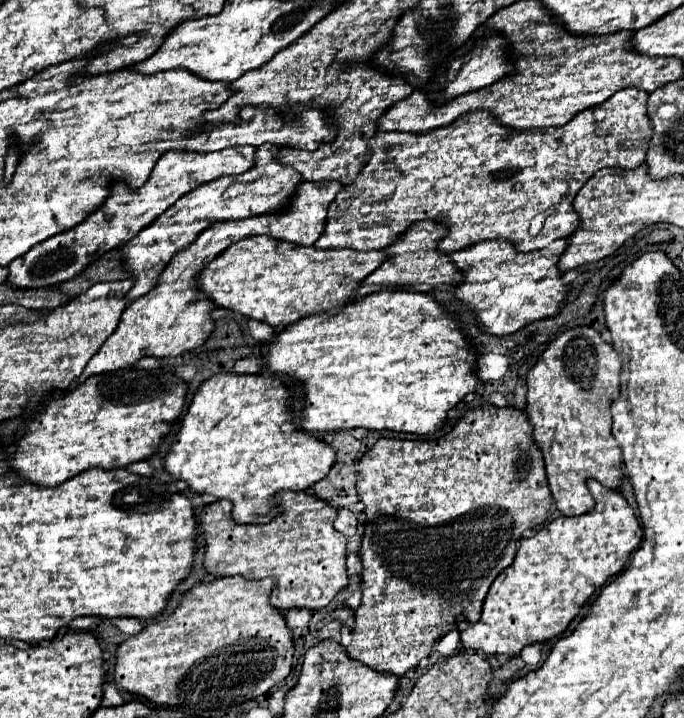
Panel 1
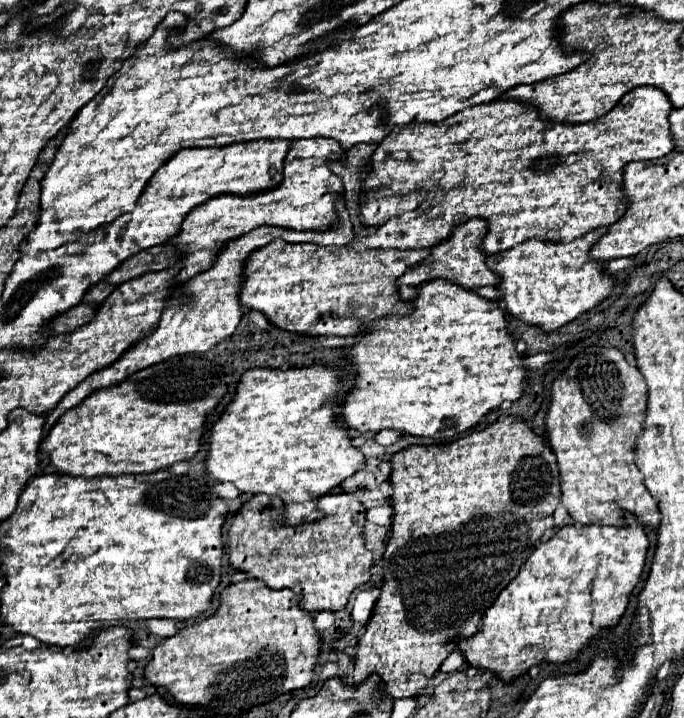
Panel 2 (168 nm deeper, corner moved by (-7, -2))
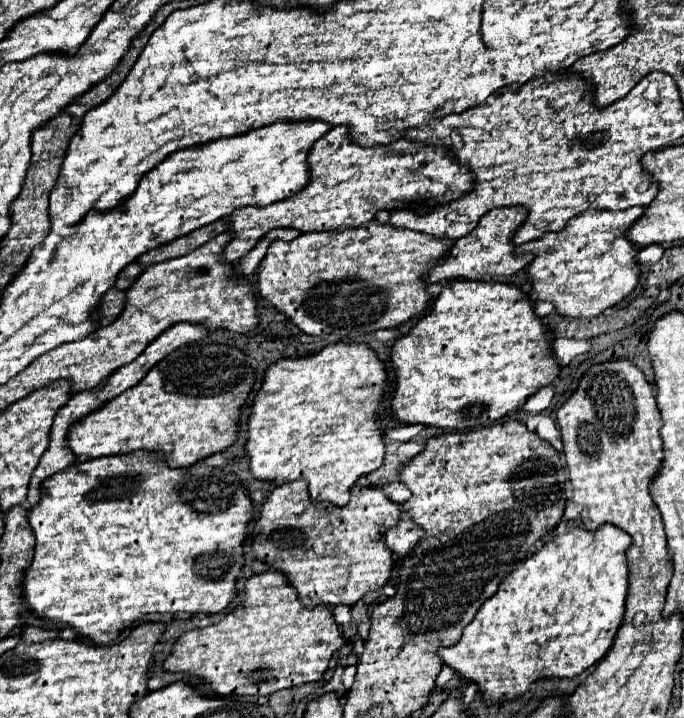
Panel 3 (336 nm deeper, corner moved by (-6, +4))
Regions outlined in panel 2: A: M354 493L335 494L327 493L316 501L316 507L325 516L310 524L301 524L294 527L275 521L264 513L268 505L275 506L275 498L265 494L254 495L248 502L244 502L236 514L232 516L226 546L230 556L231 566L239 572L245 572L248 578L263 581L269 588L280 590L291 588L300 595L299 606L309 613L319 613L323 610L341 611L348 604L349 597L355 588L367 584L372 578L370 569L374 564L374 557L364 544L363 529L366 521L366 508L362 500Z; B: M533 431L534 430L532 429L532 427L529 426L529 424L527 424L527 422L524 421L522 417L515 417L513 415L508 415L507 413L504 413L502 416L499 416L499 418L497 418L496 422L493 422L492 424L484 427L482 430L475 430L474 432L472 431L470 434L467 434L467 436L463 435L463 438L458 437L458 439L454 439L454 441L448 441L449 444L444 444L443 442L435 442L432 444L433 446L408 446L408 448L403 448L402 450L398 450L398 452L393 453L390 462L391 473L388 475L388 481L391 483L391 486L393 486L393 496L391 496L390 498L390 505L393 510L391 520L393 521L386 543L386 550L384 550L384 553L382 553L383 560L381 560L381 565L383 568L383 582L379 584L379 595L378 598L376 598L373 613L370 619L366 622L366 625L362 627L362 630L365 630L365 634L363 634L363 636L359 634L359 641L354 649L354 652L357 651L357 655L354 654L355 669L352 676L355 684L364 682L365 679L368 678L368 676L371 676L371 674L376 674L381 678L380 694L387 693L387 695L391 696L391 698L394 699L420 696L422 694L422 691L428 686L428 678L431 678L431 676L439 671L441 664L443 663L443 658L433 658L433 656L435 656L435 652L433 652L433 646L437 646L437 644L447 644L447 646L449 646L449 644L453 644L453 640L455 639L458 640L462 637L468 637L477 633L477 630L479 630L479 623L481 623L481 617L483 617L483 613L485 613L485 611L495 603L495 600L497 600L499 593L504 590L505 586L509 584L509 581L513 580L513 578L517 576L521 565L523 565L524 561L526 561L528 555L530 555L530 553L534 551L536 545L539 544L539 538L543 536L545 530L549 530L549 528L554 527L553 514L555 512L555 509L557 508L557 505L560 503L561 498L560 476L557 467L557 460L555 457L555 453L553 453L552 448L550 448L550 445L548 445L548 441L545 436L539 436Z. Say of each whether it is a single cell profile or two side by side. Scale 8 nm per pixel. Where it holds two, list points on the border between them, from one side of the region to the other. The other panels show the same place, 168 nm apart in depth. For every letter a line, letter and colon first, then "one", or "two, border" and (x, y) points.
A: one
B: one

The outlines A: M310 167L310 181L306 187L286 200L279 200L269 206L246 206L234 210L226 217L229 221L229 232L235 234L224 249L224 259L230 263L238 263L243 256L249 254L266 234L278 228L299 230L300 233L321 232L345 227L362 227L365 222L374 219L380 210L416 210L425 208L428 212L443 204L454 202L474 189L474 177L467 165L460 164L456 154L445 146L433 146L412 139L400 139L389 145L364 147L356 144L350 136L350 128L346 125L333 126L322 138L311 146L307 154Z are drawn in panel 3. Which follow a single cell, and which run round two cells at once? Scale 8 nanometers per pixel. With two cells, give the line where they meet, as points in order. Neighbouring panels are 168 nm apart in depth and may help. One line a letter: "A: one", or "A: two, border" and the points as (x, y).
A: one

